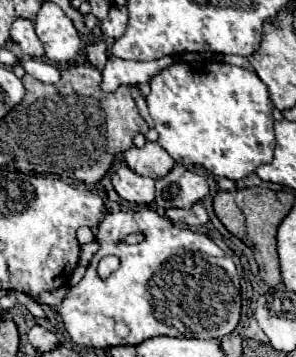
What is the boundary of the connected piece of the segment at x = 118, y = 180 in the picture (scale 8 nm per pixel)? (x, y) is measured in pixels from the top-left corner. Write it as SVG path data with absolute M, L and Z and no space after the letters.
M121 165L111 175L113 187L121 199L131 203L151 203L155 199L155 181L133 173L127 165Z

